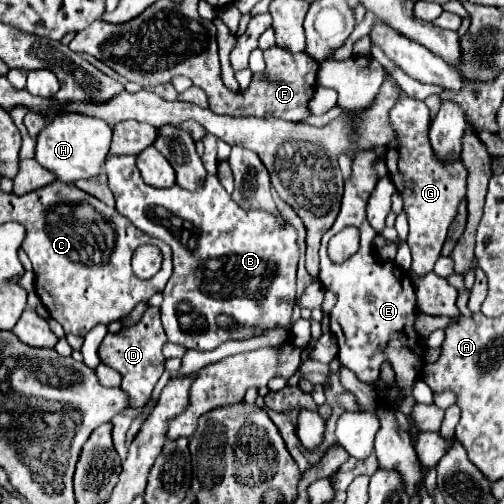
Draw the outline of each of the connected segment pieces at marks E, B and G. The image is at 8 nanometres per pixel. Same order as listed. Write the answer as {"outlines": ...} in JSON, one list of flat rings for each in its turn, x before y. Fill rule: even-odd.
{"outlines":[[[370,150,358,152,354,156,352,176,346,182,342,208,332,224,332,228,322,236,320,246,320,282,326,290,332,290,338,298,336,306,330,312,330,330,336,336,338,342,338,360,350,368,362,382,370,386,378,386,378,372,380,364,384,360,392,362,392,368,396,372,396,384,400,388,400,396,392,400,392,408,404,412,410,416,410,410,414,406,412,398,412,384,416,376,422,372,422,354,424,348,418,344,418,334,414,330,414,314,416,314,416,296,414,286,408,276,398,264,378,264,376,250,374,250,374,238,378,232,370,228,366,220,366,202,372,192,372,188,378,182,378,176,372,168,376,156],[344,226,356,226,360,230,360,250,346,260,344,264,332,264,326,246,330,236,334,236]],[[110,156,104,162,104,170,108,174,108,186,116,198,116,210,124,218,128,218,138,230,148,236,160,238,172,248,174,272,164,288,164,302,160,306,168,342,182,344,184,348,214,350,226,340,246,340,274,326,290,328,290,316,296,298,298,264,296,230,290,224,282,228,274,220,274,216,262,210,242,210,224,190,216,174,210,174,206,178,204,188,190,192,177,184,168,189,148,186,136,168,136,156],[218,314,232,314,232,318,242,328,232,334,220,332,220,328,216,326]],[[402,94,398,102,392,106,390,124,396,132,392,144,386,146,386,166,388,176,396,190,404,198,404,212,408,216,410,232,406,244,412,250,412,272,422,276,432,272,442,244,446,240,446,230,458,214,460,202,466,198,466,180,468,170,462,164,462,158,444,162,438,160,432,152,432,144,428,140,430,128,430,112,422,100]]]}

